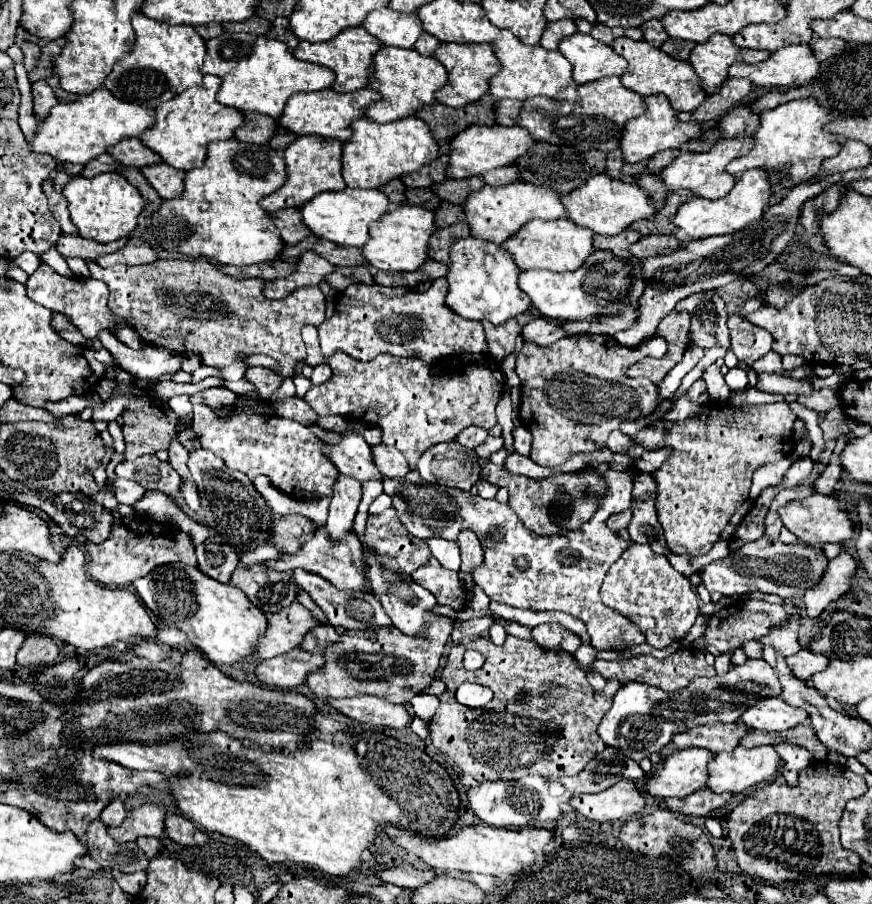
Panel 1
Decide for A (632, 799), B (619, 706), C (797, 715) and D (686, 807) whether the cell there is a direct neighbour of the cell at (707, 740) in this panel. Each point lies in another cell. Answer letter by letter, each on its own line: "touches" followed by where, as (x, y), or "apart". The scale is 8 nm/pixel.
A: apart
B: touches (704, 724)
C: touches (745, 724)
D: apart

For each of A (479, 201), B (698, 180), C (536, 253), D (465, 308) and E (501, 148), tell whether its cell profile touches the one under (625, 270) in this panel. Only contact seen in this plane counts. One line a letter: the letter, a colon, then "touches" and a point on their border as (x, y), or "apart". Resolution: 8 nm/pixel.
A: apart
B: apart
C: touches (558, 271)
D: touches (522, 291)
E: apart

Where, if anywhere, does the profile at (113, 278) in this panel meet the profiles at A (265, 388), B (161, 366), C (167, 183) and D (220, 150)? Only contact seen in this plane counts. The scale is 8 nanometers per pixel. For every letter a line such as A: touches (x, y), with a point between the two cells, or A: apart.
A: touches (278, 374)
B: touches (158, 346)
C: apart
D: touches (205, 258)

